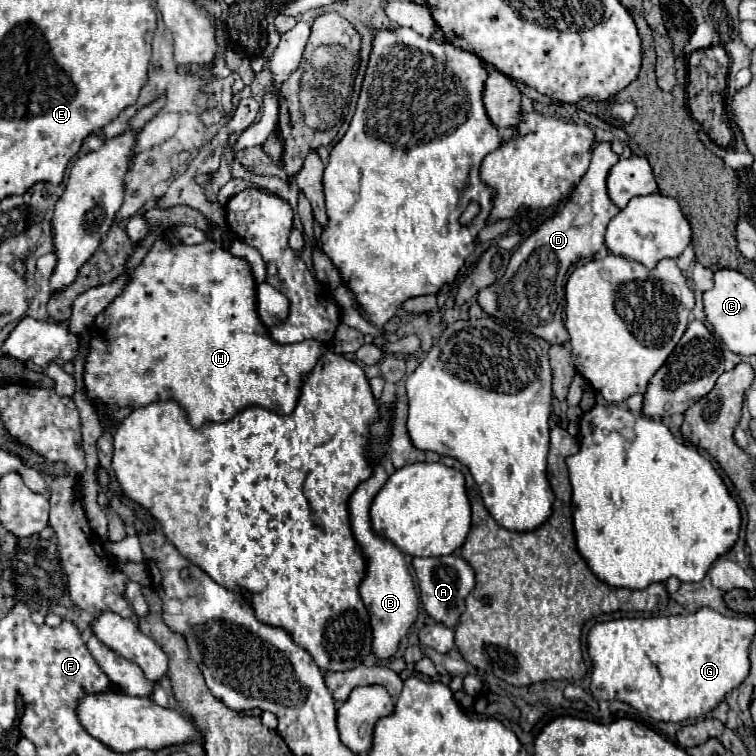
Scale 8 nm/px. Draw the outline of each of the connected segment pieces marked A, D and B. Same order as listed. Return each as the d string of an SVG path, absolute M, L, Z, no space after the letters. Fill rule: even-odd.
M443 556L443 558L413 558L415 576L419 580L421 602L427 614L433 620L441 620L445 626L455 626L459 616L465 610L465 598L475 586L475 572L473 568L459 556Z
M599 142L595 146L591 166L573 196L513 252L505 276L497 284L479 292L477 302L489 316L511 320L517 328L531 332L549 344L569 342L569 332L563 324L567 270L581 258L593 258L605 250L605 228L619 212L607 194L607 176L617 162L619 156L607 142Z
M381 418L379 422L375 422L371 426L371 438L373 438L373 442L371 442L369 456L375 464L375 472L365 484L359 484L357 492L353 492L353 496L349 498L349 512L351 512L351 520L353 520L353 534L357 536L357 542L361 544L361 548L365 548L365 556L369 556L367 576L361 582L359 592L361 592L361 598L363 598L367 612L369 612L369 618L371 618L373 654L377 660L391 660L399 648L399 642L407 636L407 632L411 630L411 626L417 620L419 598L415 594L413 580L407 572L403 552L393 542L377 536L371 528L369 508L371 508L375 494L381 490L381 486L387 480L387 472L381 466L381 460L385 456L385 446L387 446L387 420L385 418Z

